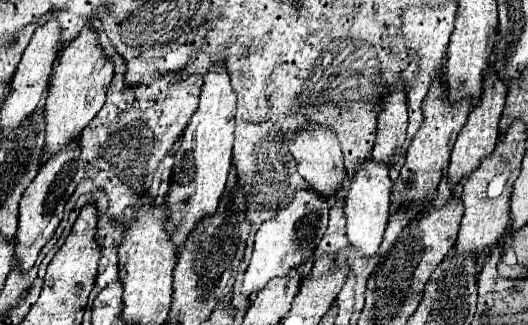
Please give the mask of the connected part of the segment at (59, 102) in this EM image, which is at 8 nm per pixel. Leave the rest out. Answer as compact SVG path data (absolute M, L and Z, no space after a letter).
M84 29L58 57L58 63L54 67L48 97L44 105L44 131L46 131L46 143L42 149L42 159L52 159L60 149L70 143L70 139L76 139L80 131L96 117L96 113L102 109L106 99L106 89L112 81L112 61L104 55L102 47L96 43L98 35L92 29Z

